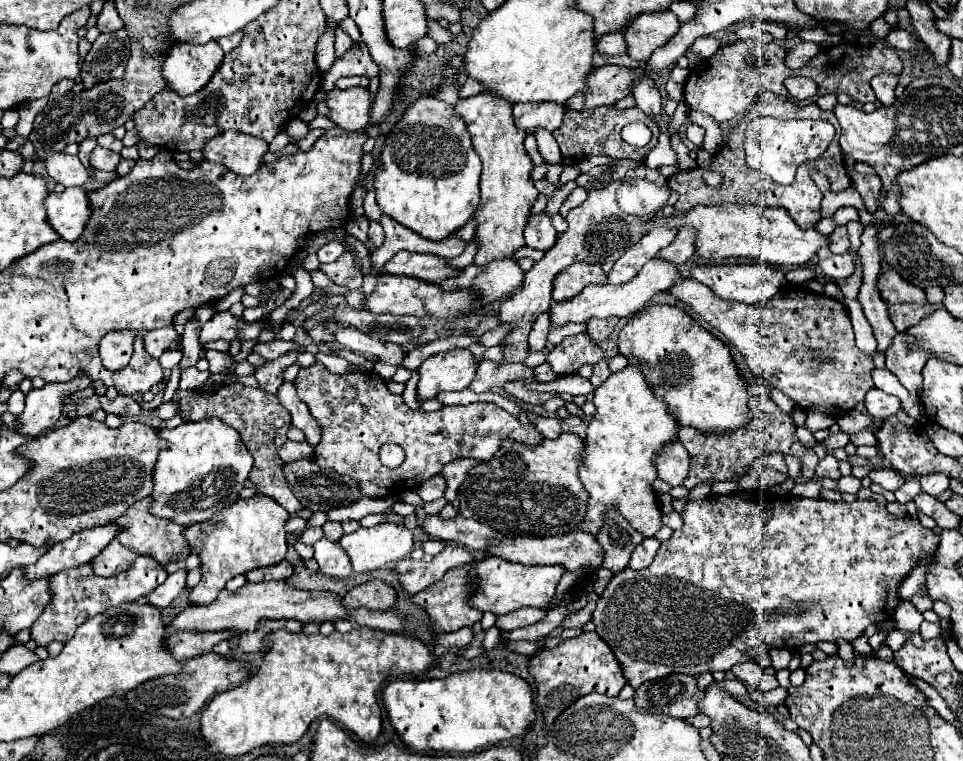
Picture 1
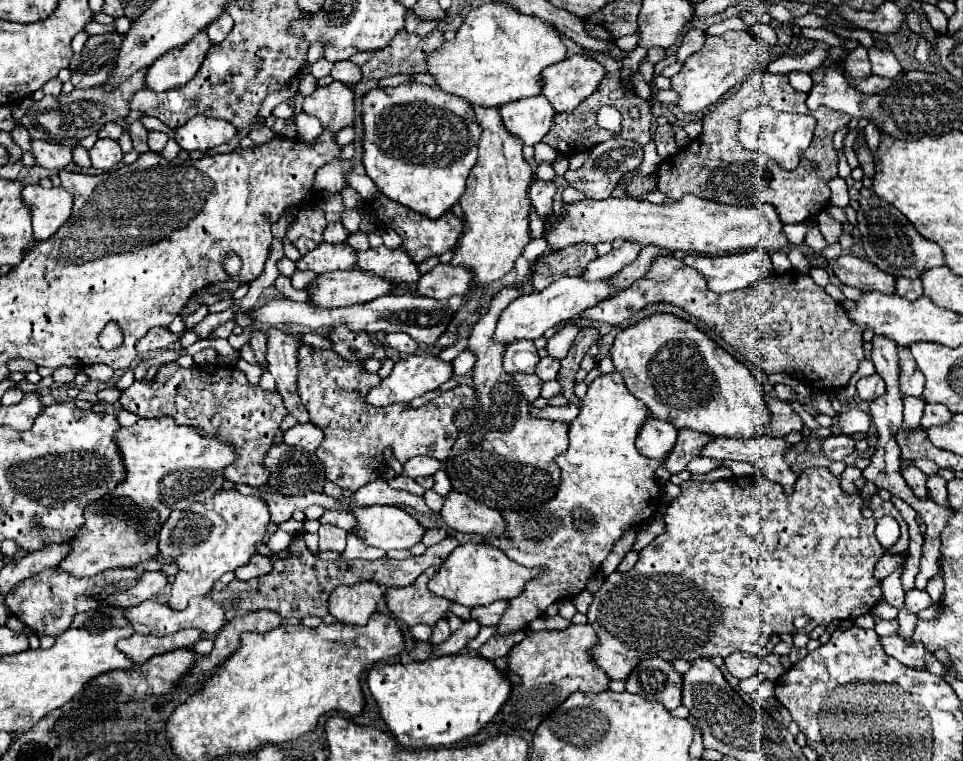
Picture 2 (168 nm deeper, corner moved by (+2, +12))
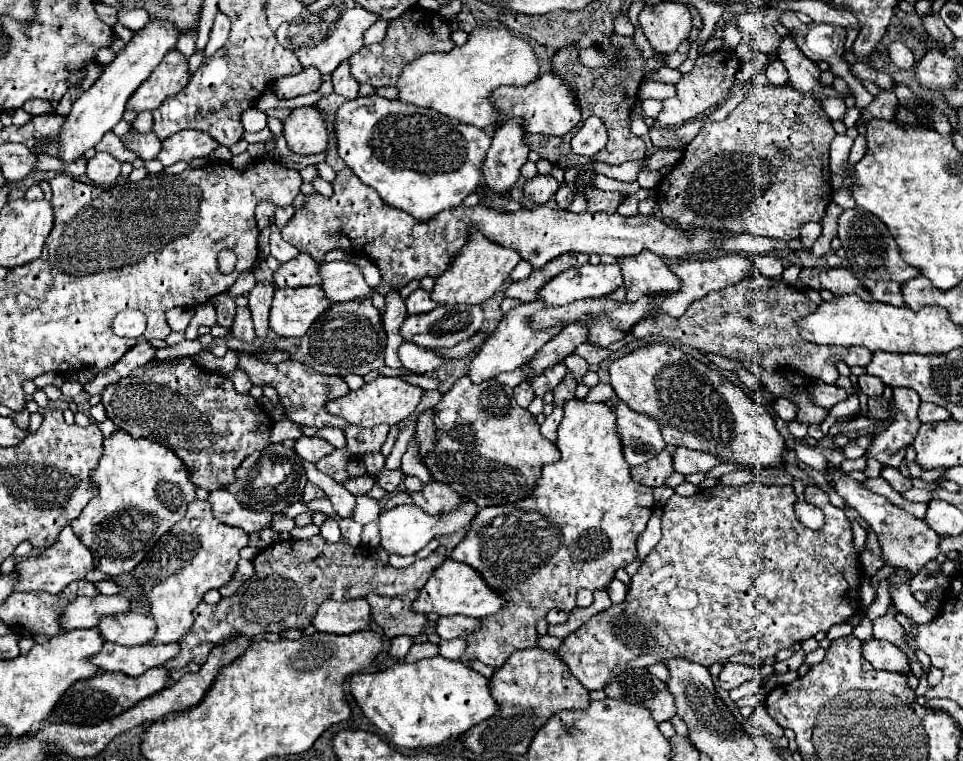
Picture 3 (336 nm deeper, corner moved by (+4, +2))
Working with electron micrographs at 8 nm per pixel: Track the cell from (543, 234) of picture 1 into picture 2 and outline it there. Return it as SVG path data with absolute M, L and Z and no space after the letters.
M534 180L530 186L530 200L536 208L536 212L546 218L552 212L552 196L556 194L556 186L554 182L544 182L544 180Z

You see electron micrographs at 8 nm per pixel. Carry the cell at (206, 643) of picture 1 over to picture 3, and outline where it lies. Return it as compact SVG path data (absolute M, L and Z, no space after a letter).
M106 642L102 650L92 656L92 664L96 664L104 672L122 672L126 676L140 676L148 668L164 666L172 656L180 652L180 644L146 644L146 646L120 646Z

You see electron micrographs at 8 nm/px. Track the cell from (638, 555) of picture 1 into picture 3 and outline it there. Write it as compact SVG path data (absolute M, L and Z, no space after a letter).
M612 580L612 584L608 584L608 594L610 594L612 604L622 602L624 596L626 596L626 592L628 592L628 586L624 582L620 582L620 580Z

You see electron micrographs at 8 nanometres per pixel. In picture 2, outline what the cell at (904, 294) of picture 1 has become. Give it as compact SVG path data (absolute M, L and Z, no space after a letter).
M852 254L840 256L832 264L832 272L846 286L854 286L862 290L878 290L882 294L894 292L894 282L896 282L894 276L878 270L872 262L860 260Z

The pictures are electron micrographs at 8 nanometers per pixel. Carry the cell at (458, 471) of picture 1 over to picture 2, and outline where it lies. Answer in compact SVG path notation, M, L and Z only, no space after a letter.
M414 456L410 460L406 460L404 464L404 476L408 478L418 478L418 476L434 476L436 470L442 468L442 462L430 456Z

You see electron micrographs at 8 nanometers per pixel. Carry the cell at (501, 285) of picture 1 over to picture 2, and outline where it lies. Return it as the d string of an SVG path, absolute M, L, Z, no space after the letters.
M438 264L416 282L416 290L420 296L430 296L438 300L456 294L464 296L468 288L470 288L470 272L462 266L452 264Z

